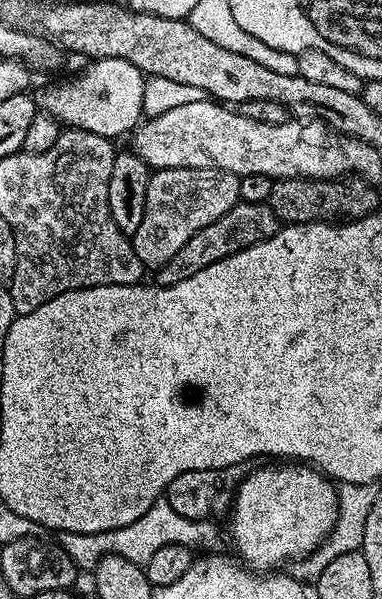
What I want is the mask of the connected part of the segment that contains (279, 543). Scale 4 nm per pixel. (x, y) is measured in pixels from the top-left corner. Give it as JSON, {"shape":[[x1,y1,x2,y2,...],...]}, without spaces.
{"shape":[[300,462,281,464,284,464,281,468,260,468,249,476,245,475,234,492,230,509,232,544,236,547,235,555,252,570,276,570,287,560,296,562,310,555,328,537,338,514,337,485,329,477]]}

